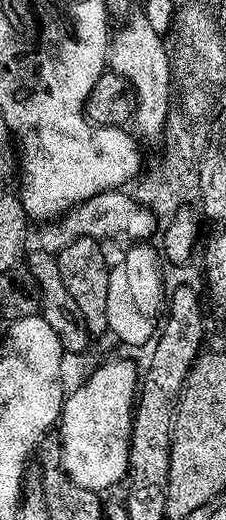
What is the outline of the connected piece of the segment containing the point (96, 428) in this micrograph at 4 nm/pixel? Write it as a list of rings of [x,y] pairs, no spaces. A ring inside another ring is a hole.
[[[125,358],[105,362],[77,391],[66,397],[61,408],[61,459],[59,465],[75,484],[105,492],[129,472],[129,441],[134,405],[138,399],[139,370]]]

